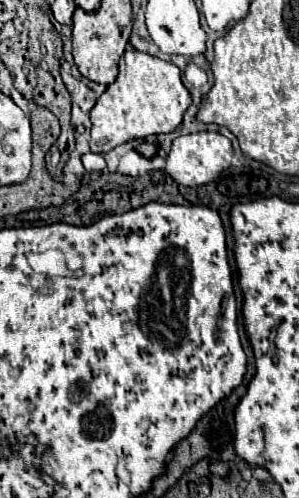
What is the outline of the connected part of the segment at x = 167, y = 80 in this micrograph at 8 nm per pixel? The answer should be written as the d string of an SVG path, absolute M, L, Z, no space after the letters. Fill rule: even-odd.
M130 47L120 59L120 73L116 81L108 85L90 111L90 150L92 153L106 153L130 139L170 133L182 123L182 115L190 103L190 91L184 87L182 73L174 63Z

